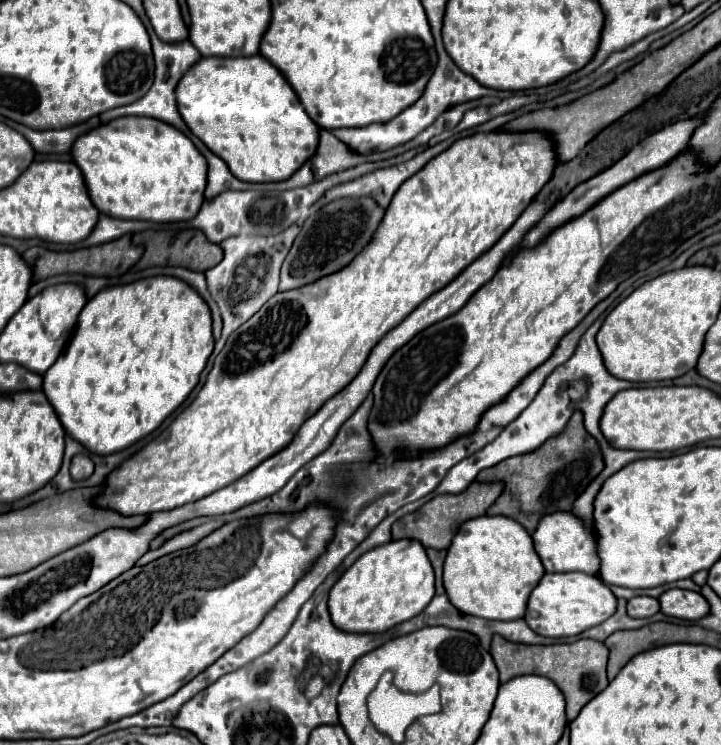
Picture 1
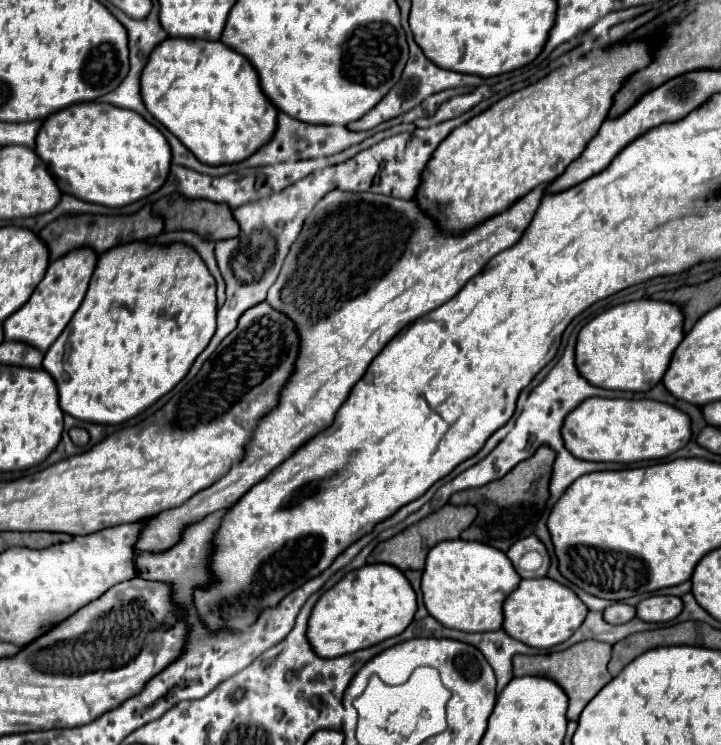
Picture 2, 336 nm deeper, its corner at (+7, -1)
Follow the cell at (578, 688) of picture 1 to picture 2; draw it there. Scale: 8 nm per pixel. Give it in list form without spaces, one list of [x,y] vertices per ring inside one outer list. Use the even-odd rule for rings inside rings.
[[[582,640],[580,644],[570,646],[568,650],[542,654],[542,656],[514,656],[514,676],[544,676],[554,680],[566,692],[568,704],[568,720],[578,720],[584,706],[604,688],[612,676],[608,672],[608,662],[612,656],[612,646],[596,640]]]

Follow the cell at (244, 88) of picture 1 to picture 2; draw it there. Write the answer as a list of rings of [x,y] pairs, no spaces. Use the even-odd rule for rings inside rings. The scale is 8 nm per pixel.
[[[166,38],[150,54],[142,76],[140,96],[146,110],[164,124],[200,162],[218,166],[234,164],[252,156],[276,130],[278,110],[268,102],[258,84],[252,64],[222,42],[200,42],[200,38]]]

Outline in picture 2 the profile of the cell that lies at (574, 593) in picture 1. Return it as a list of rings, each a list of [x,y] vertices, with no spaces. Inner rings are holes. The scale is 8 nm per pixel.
[[[550,578],[522,580],[518,588],[504,600],[502,630],[508,632],[508,636],[524,642],[526,646],[552,648],[556,644],[566,642],[584,622],[586,614],[588,614],[588,608],[570,588]]]

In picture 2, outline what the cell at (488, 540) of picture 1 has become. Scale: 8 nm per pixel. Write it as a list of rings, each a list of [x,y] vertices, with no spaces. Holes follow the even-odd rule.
[[[446,540],[436,544],[422,572],[424,606],[440,624],[462,632],[492,632],[502,628],[502,604],[516,590],[520,576],[508,556],[488,544]]]

